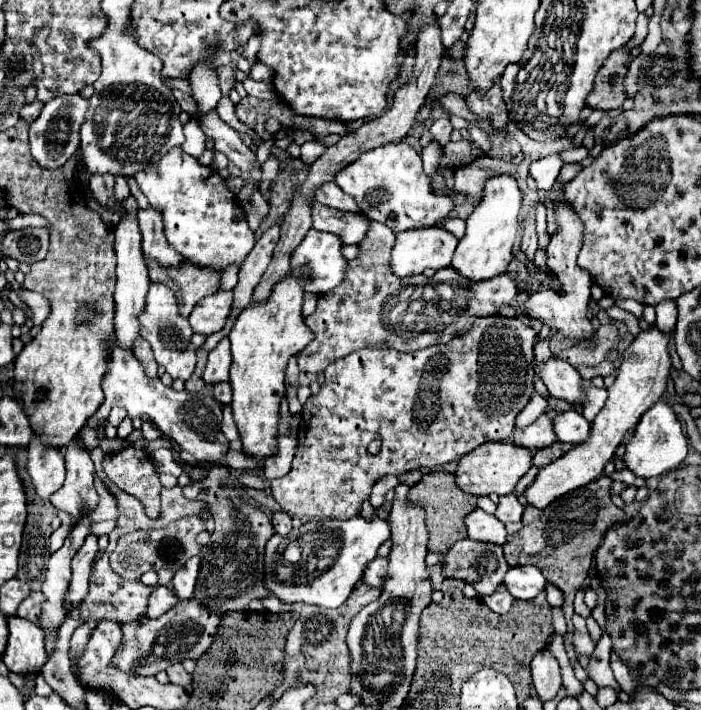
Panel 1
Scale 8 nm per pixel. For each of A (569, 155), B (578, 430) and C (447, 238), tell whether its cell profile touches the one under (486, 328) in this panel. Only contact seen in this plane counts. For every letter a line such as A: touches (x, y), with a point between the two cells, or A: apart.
A: apart
B: apart
C: apart

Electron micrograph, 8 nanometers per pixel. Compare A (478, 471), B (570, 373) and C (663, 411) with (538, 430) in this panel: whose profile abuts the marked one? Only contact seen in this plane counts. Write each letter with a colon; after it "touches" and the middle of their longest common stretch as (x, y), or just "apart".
A: touches (521, 446)
B: apart
C: apart

